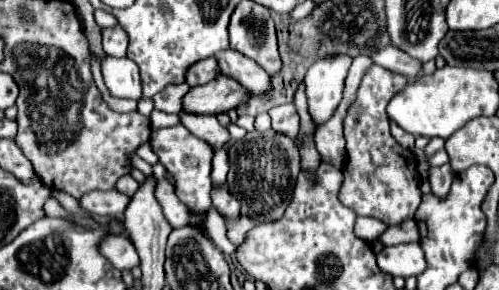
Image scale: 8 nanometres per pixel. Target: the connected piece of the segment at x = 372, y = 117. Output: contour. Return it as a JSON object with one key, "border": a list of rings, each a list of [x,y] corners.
{"border":[[[379,65],[369,67],[367,73],[363,75],[357,97],[347,111],[347,117],[343,119],[345,141],[347,141],[347,163],[343,167],[343,185],[339,191],[339,201],[343,205],[355,209],[357,215],[371,215],[371,217],[385,221],[387,225],[397,225],[405,217],[413,217],[415,209],[421,203],[421,191],[419,191],[421,179],[417,173],[415,157],[409,155],[409,151],[405,153],[405,149],[393,139],[393,135],[389,133],[389,117],[385,113],[385,107],[391,101],[391,97],[397,91],[401,91],[401,87],[405,87],[405,85],[407,85],[407,77],[403,77],[399,73],[389,73],[387,69],[383,69]]]}

